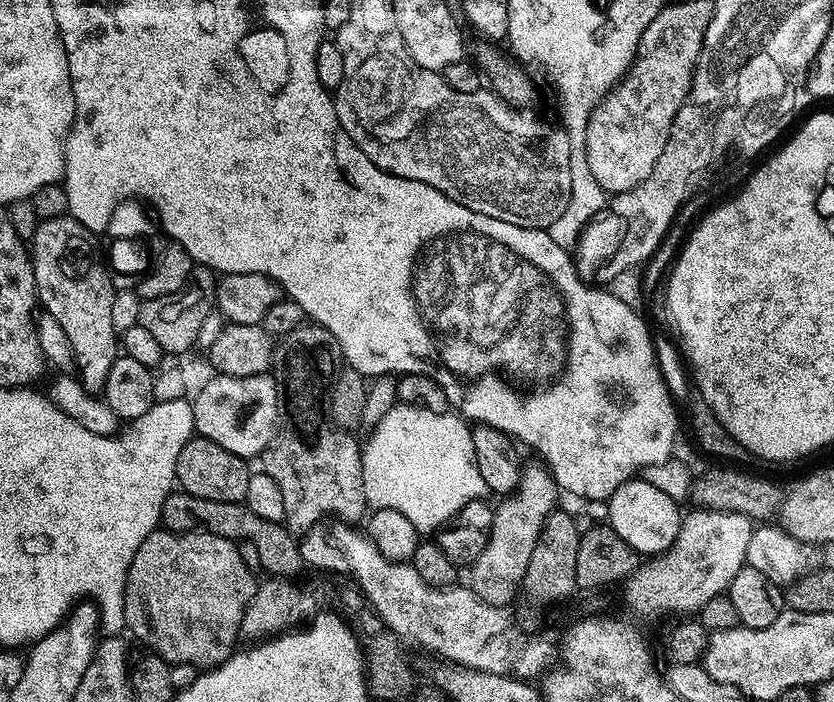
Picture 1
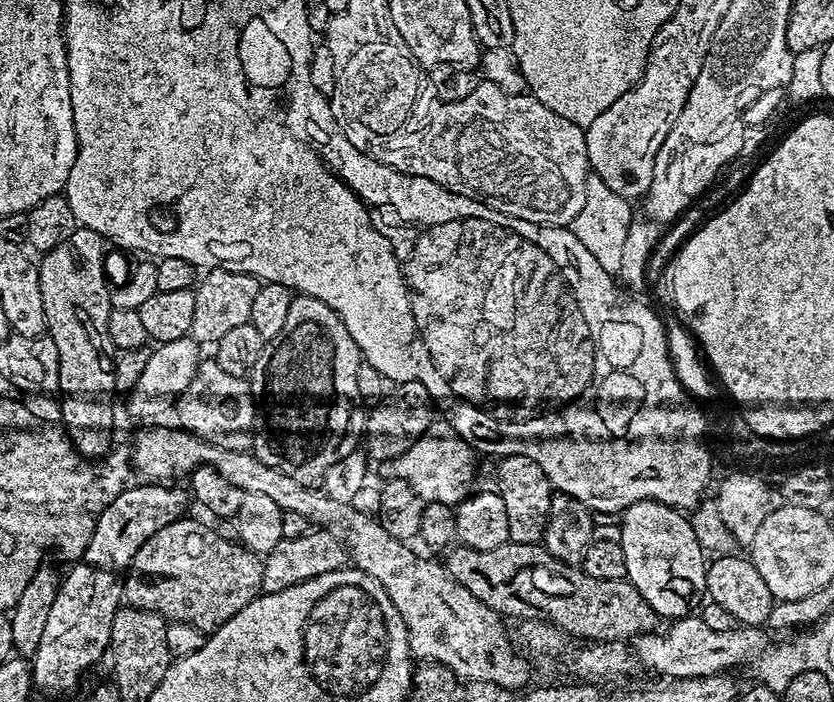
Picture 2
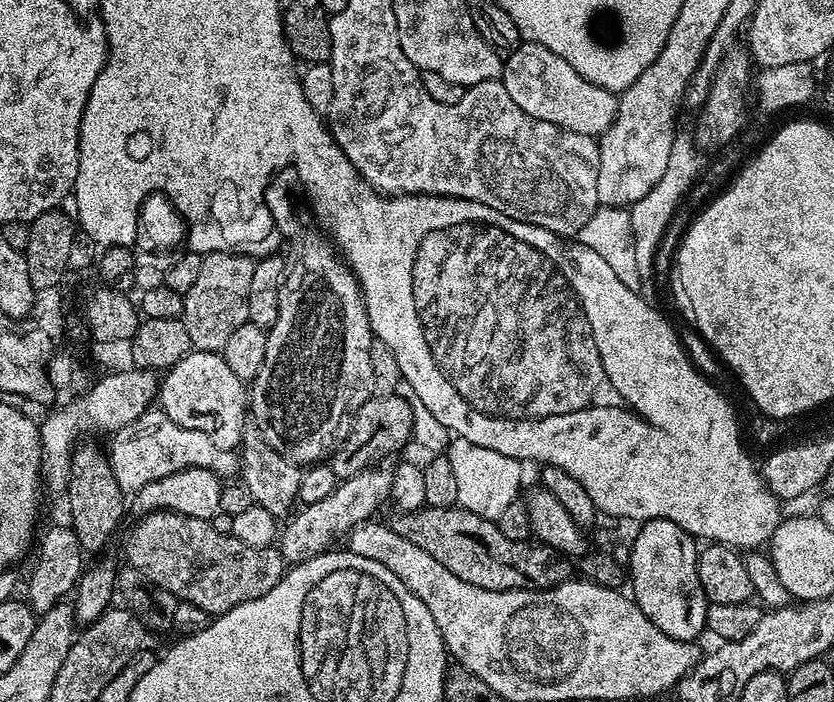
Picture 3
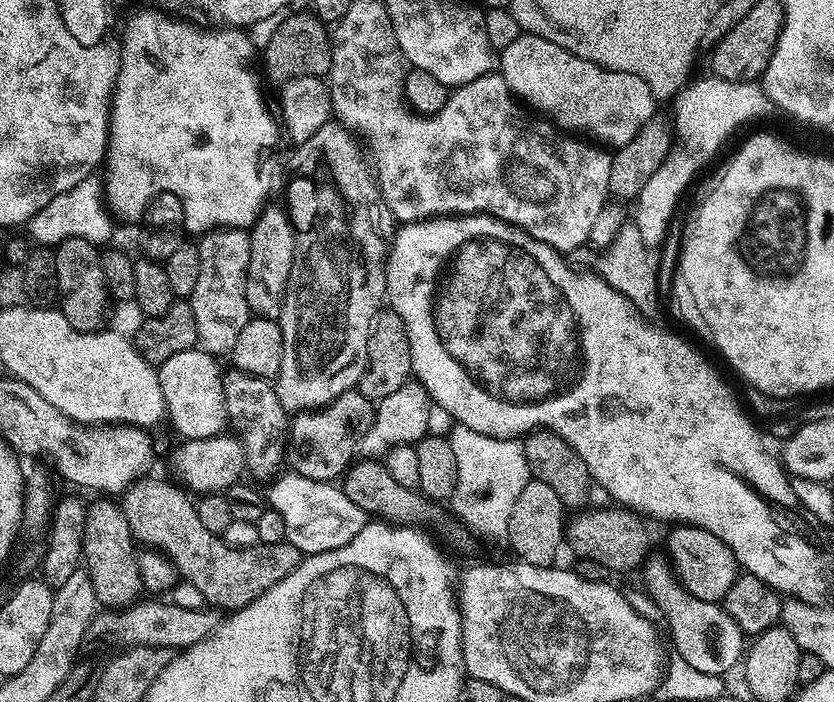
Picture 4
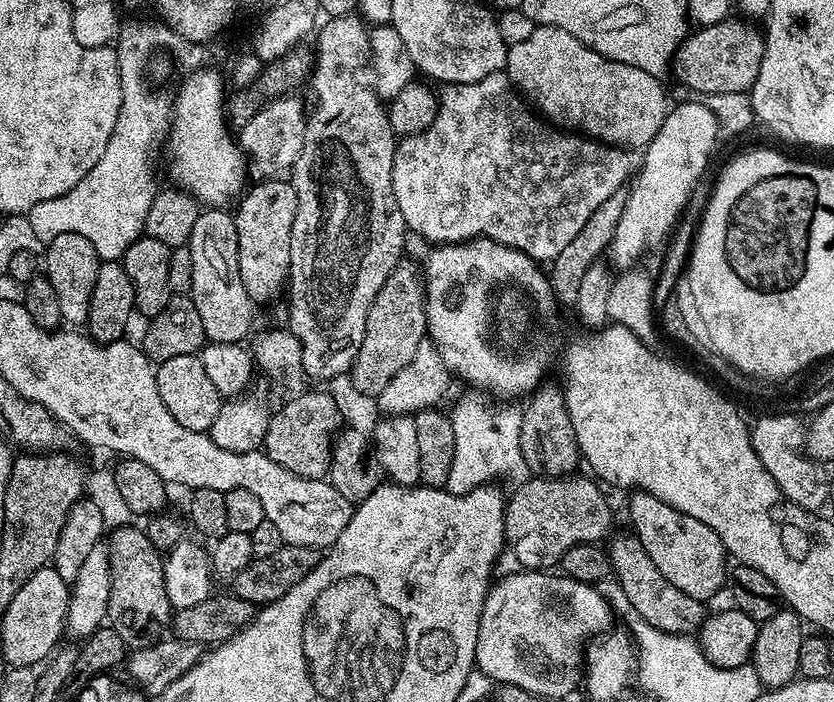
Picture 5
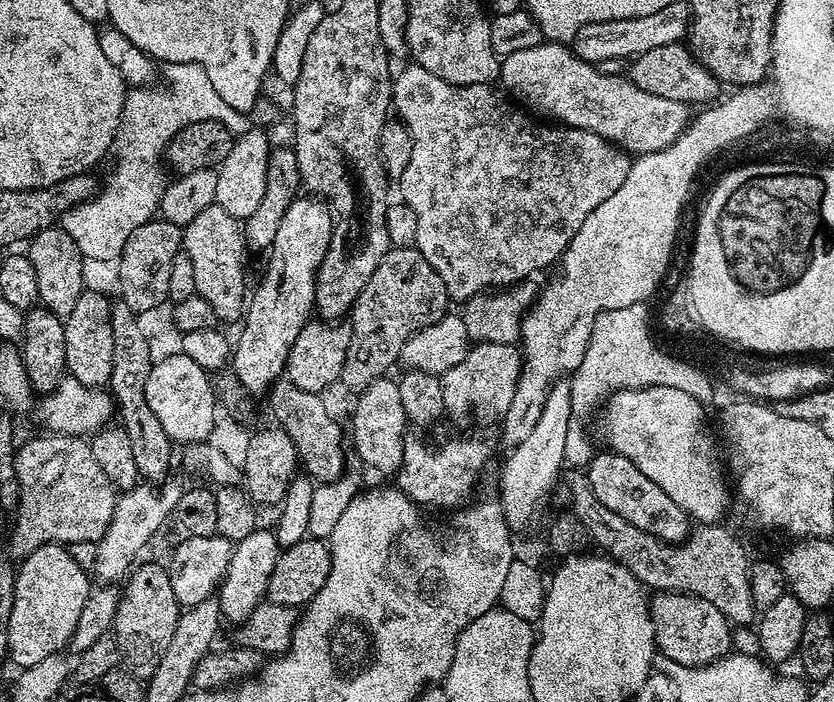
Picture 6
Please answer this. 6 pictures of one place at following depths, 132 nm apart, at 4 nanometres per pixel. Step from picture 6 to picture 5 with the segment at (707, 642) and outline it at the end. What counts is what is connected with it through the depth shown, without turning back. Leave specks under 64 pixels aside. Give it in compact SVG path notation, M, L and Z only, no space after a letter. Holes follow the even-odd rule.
M635 534L627 535L613 535L610 540L612 545L607 545L606 551L608 561L612 563L614 578L622 586L622 590L626 590L626 598L630 598L630 606L634 606L634 610L638 610L638 614L642 614L642 618L646 618L650 626L663 632L678 636L699 633L706 619L705 605L699 600L690 598L690 594L682 594L678 586L670 586L670 582L662 578L658 566L650 562L650 554L646 554L639 538Z

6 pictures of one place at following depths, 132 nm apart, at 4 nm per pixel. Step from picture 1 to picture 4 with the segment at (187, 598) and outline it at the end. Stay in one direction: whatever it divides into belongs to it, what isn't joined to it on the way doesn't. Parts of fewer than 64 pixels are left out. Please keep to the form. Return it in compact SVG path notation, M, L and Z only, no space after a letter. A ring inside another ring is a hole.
M152 479L136 480L119 501L132 531L132 539L145 549L160 552L175 566L177 577L202 594L205 605L228 614L237 612L254 602L254 598L266 594L270 586L282 582L282 578L300 564L302 553L287 542L258 543L245 548L230 546L223 536L210 534L210 530L202 526L193 497L179 483L171 479Z

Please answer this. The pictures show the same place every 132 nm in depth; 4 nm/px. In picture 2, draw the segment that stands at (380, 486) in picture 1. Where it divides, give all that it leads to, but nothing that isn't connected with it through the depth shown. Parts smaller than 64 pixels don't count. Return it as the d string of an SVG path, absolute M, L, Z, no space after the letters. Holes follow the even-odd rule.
M434 422L424 435L413 442L402 455L391 461L391 475L405 480L426 502L457 505L473 491L472 479L476 476L474 449L462 439L451 423Z

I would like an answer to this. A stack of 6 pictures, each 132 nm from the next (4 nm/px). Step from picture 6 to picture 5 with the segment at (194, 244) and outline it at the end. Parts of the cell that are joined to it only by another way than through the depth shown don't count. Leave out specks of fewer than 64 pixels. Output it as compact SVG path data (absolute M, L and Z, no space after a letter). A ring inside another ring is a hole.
M208 206L201 211L198 222L186 245L190 250L190 262L194 266L191 297L202 317L205 341L217 344L238 344L247 341L252 328L254 305L246 286L242 286L242 274L238 274L238 230L231 211L220 206Z

